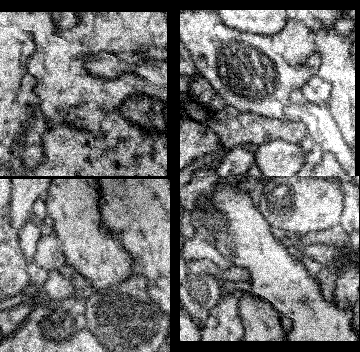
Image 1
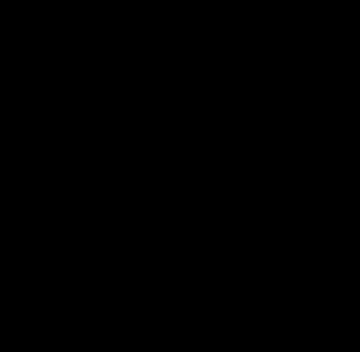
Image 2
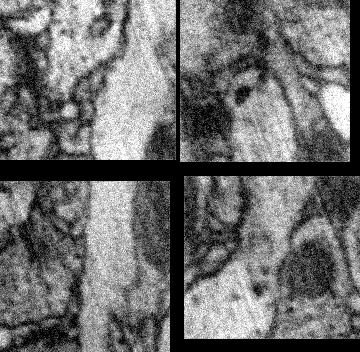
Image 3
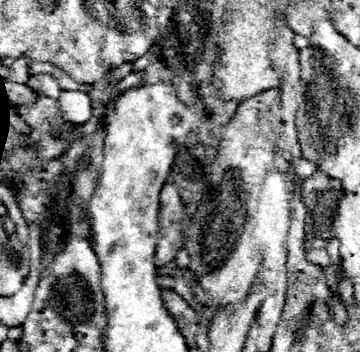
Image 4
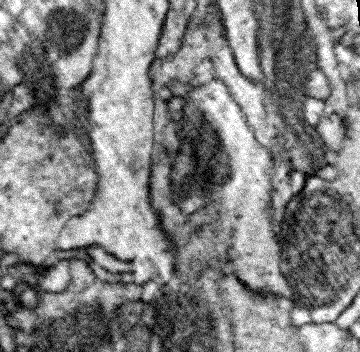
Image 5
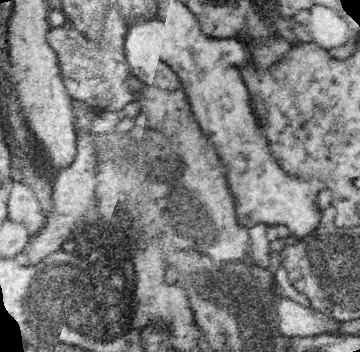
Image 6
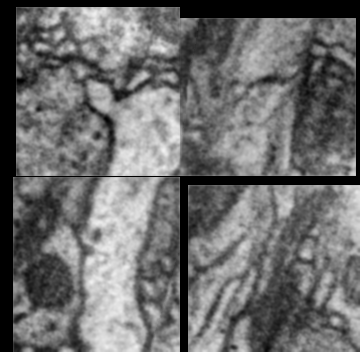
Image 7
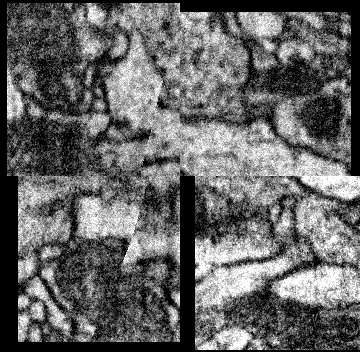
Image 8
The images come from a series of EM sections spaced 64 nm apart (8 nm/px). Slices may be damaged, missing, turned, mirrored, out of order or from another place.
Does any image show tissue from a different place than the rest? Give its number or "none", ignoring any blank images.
1

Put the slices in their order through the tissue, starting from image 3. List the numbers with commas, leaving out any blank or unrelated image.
3, 4, 7, 5, 8, 6

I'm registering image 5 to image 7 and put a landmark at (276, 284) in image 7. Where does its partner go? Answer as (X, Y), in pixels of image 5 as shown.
(287, 67)

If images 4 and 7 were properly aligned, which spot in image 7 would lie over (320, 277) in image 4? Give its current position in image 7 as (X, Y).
(298, 272)

